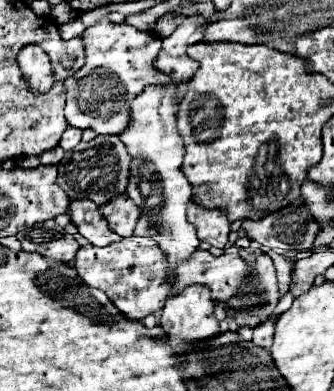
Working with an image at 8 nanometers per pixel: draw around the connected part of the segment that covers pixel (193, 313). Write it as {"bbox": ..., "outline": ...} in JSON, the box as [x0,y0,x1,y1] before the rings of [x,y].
{"bbox":[159,285,219,353],"outline":[[[189,285],[179,293],[171,293],[165,301],[165,307],[161,309],[161,319],[159,325],[165,329],[165,333],[171,339],[171,345],[177,349],[177,353],[185,353],[183,347],[177,347],[179,343],[187,341],[187,343],[195,343],[195,341],[203,341],[207,337],[213,337],[219,333],[219,321],[213,317],[213,309],[215,309],[215,301],[211,299],[211,293],[207,289],[207,285]]]}

